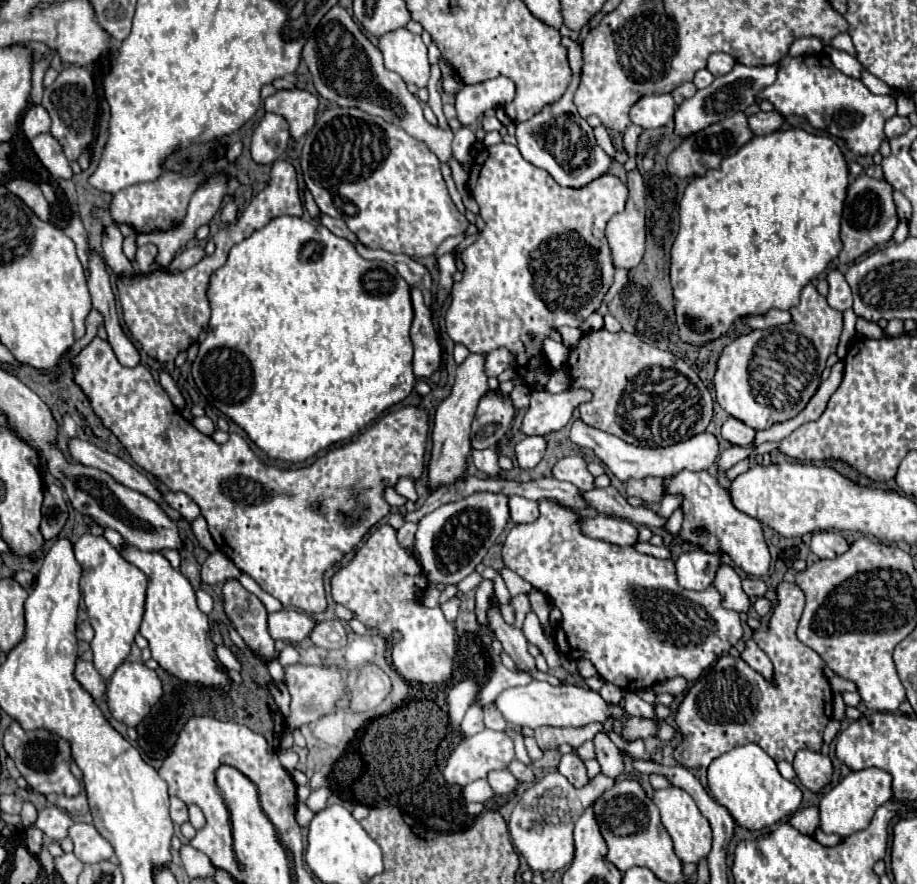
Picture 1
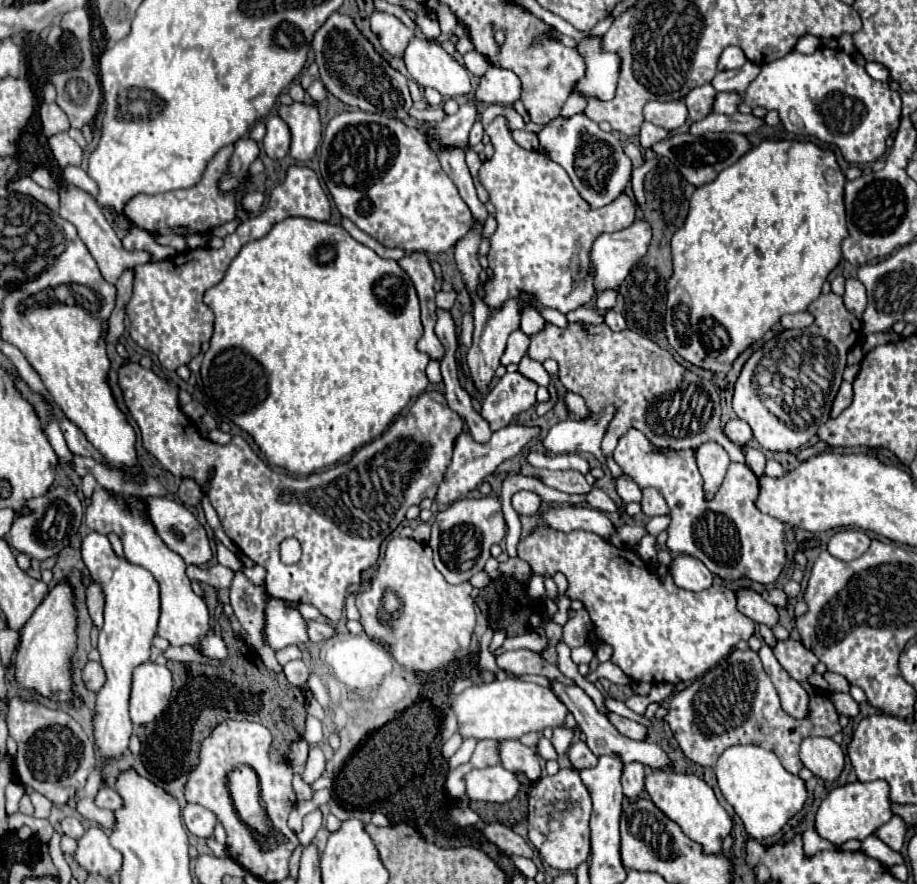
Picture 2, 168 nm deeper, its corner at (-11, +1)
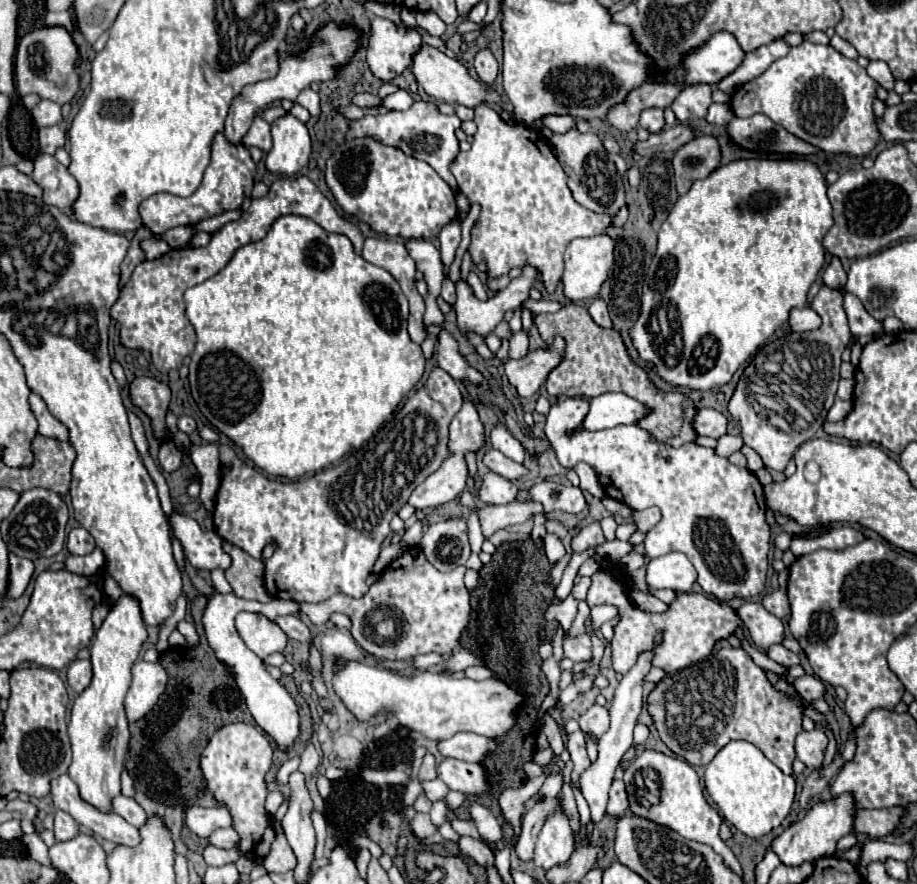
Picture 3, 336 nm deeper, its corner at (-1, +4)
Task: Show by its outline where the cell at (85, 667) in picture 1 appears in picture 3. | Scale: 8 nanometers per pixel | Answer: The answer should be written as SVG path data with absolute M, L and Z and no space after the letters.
M74 660L68 666L68 684L74 692L82 692L92 680L92 664L90 660Z

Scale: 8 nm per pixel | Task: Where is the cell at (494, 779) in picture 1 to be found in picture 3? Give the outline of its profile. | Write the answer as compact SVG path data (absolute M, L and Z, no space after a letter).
M444 758L436 766L436 772L450 790L460 790L464 794L486 792L486 772L482 772L480 764Z

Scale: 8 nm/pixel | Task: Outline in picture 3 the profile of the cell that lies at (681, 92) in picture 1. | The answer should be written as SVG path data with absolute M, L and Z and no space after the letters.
M708 84L686 86L676 100L672 102L672 110L678 122L694 122L706 116L708 106L712 104L712 88Z

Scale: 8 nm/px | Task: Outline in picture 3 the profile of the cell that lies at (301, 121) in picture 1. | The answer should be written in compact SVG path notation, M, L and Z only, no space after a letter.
M292 114L272 122L272 148L266 154L266 168L272 174L294 176L310 160L308 128Z

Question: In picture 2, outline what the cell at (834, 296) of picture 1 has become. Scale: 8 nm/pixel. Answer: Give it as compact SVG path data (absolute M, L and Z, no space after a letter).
M846 279L846 291L844 291L844 305L850 313L854 313L856 317L862 315L864 307L866 307L866 289L858 279Z

